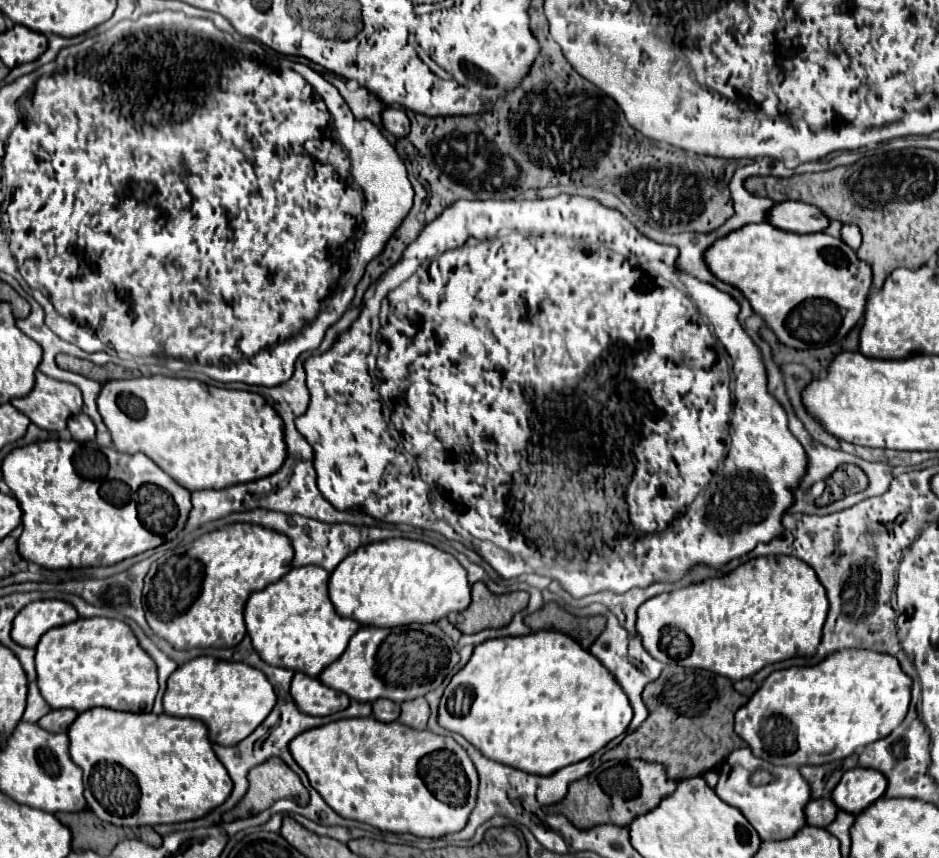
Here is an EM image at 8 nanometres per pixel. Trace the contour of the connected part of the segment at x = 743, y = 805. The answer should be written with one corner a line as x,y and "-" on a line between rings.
749,747
735,749
721,765
719,769
719,783
715,787
715,793
729,803
731,807
741,809
741,813
747,817
747,821
755,827
761,841
781,841
787,837
793,837
803,825
805,825
805,805
811,799
809,785
801,777
801,773
795,767
783,767
775,779
767,785
751,785
751,775
759,769
767,769
769,765
755,757

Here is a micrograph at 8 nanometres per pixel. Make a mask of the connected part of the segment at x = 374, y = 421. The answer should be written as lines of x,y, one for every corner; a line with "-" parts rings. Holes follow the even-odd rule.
563,193
553,199
535,199
535,201
487,199
487,201
455,201
455,205
449,205
435,221
427,223
427,229
423,229
417,235
417,239
405,249
401,260
374,283
375,297
381,298
378,309
379,313
381,306
381,313
379,313
381,327
377,335
379,355
377,355
377,371
375,371
375,377
379,381
379,391
371,381
371,375
367,371
367,361
365,361
371,343
372,317
370,310
364,304
357,317
359,321
355,319
355,323
337,337
337,341
327,353
313,355
309,359
315,361
303,365
307,373
307,389
311,395
311,403
307,413
301,415
295,423
297,423
297,431
313,447
315,453
313,465
317,471
317,487
321,495
335,509
341,511
355,509
385,523
409,523
421,529
437,531
447,539
461,541
465,547
485,557
485,561
491,563
491,567
499,573
501,579
517,577
523,571
539,573
549,579
555,579
575,599
599,591
625,593
633,587
649,587
653,583
675,583
693,565
705,563
717,569
727,561
753,551
757,543
767,543
771,541
771,537
779,537
779,533
783,533
781,519
785,511
793,505
795,501
793,491
799,487
803,473
807,469
807,453
803,445
797,441
797,437
789,431
785,409
767,391
767,371
763,365
763,355
761,349
753,343
753,339
743,331
737,319
741,311
739,303
731,295
719,291
709,283
691,277
689,273
681,275
681,281
687,287
687,293
683,293
671,281
657,275
649,265
651,259
659,259
673,267
677,257
679,257
679,249
643,237
641,231
625,215
621,215
611,207
605,207
603,203
591,197
-
701,315
707,315
717,339
725,345
731,358
735,383
732,415
729,367
721,359
717,359
717,351
715,351
717,341
709,331
709,327
701,323
703,321
-
379,395
383,397
383,401
387,401
387,407
391,411
391,423
397,429
397,441
389,433
387,421
381,411
-
729,433
728,451
726,459
723,460
725,469
721,475
723,479
721,497
701,497
703,485
707,485
707,481
711,481
711,477
715,477
715,473
719,471
719,461
725,455
-
437,491
443,495
445,501
453,503
457,521
471,535
469,539
457,535
453,527
445,521
445,505
437,501
-
503,529
507,529
507,549
503,549

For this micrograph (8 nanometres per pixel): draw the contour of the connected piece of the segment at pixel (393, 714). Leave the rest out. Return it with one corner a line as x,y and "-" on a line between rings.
379,699
373,701
373,717
379,721
397,721
399,717
399,705
395,701
387,701
387,699

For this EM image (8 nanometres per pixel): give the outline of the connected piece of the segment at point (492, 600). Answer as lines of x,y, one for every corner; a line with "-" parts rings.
483,583
471,587
471,605
463,613
451,613
449,621
461,633
479,633
483,629
499,629
511,623
513,615
527,607
529,595
525,591
493,595

